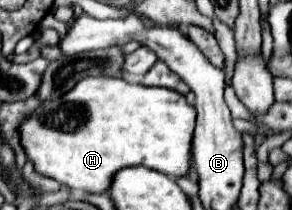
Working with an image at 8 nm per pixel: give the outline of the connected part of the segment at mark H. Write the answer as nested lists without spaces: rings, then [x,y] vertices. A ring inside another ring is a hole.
[[[85,77],[83,81],[79,81],[79,85],[75,85],[75,89],[71,89],[71,93],[65,93],[59,101],[47,101],[43,103],[35,113],[31,113],[23,125],[21,125],[21,143],[27,151],[27,157],[35,163],[35,169],[47,177],[57,179],[61,185],[67,185],[73,191],[87,191],[87,193],[107,193],[113,181],[113,175],[125,167],[135,167],[135,165],[143,165],[143,167],[151,167],[155,171],[161,171],[165,175],[171,177],[185,177],[191,171],[191,137],[193,137],[193,129],[195,129],[195,109],[185,101],[185,95],[171,91],[171,89],[163,89],[163,87],[145,87],[145,85],[135,85],[135,83],[127,83],[121,77]]]

